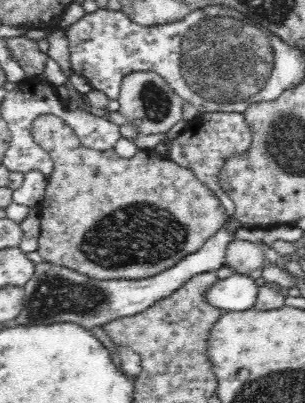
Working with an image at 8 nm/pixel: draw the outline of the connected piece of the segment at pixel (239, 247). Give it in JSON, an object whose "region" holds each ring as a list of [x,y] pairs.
{"region":[[[236,239],[226,247],[226,263],[236,274],[248,274],[262,268],[265,247],[261,243],[252,243]]]}

